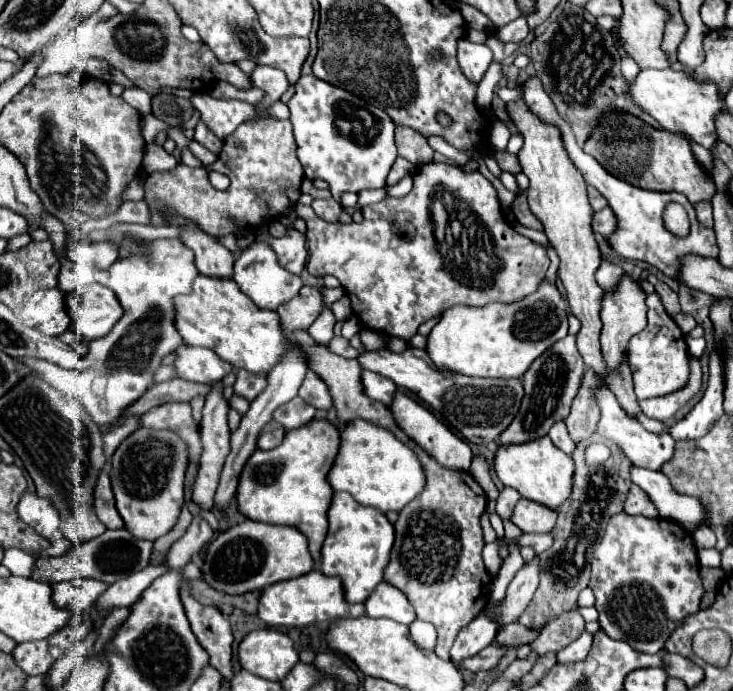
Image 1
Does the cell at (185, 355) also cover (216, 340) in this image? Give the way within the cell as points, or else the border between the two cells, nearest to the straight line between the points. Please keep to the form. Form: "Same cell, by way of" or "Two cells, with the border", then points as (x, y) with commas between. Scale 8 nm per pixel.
Two cells, with the border (184, 344), (208, 347), (220, 359), (233, 365), (234, 370)

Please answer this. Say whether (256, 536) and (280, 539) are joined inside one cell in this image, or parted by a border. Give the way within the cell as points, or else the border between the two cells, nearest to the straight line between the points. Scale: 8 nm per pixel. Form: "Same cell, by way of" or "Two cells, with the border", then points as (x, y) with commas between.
Same cell, by way of (268, 530)

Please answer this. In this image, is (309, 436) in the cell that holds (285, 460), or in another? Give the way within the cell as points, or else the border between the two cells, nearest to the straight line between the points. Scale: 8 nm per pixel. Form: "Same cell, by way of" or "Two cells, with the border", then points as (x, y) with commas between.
Same cell, by way of (296, 449)

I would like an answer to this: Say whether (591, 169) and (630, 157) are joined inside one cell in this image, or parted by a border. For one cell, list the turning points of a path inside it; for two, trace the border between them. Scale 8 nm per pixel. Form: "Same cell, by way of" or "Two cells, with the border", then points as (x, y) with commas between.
Two cells, with the border (582, 146), (584, 153), (594, 157), (614, 177), (642, 189), (663, 192), (677, 191), (685, 195), (688, 201), (693, 204)

